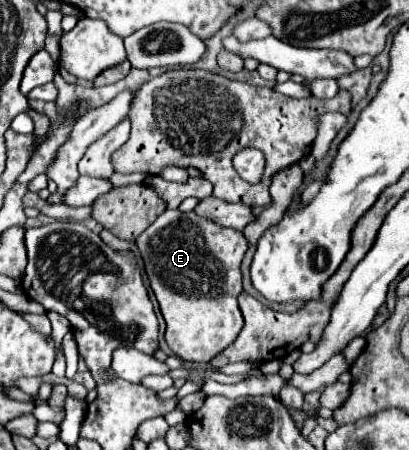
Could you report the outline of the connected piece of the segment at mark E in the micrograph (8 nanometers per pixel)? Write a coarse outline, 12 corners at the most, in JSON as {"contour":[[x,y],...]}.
{"contour":[[167,209],[135,241],[175,355],[243,329],[243,233]]}

